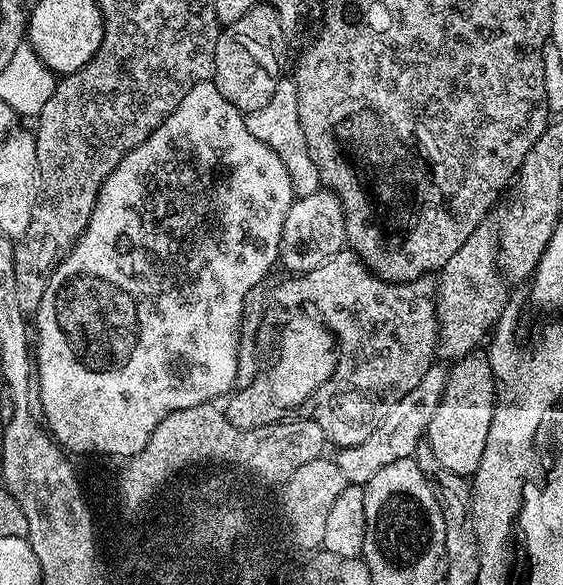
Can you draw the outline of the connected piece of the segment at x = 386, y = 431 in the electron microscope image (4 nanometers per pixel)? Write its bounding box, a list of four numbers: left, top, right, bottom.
[333,363,448,485]

